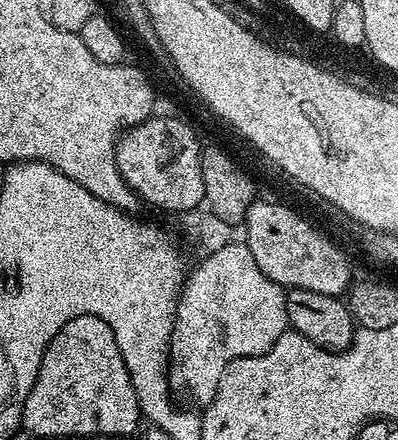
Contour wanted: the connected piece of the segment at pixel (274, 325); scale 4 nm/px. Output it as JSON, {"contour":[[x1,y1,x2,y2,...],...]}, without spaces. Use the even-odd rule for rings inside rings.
{"contour":[[233,241,206,255,198,267,185,278,177,299,175,321,169,347,170,390,182,394,205,407,214,399,222,373,228,364,246,356,264,355,288,329,285,292,276,282,270,281,242,241]]}

